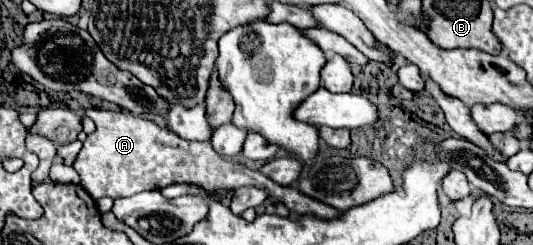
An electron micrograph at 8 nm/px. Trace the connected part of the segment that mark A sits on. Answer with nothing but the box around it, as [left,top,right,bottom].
[72,108,342,218]

